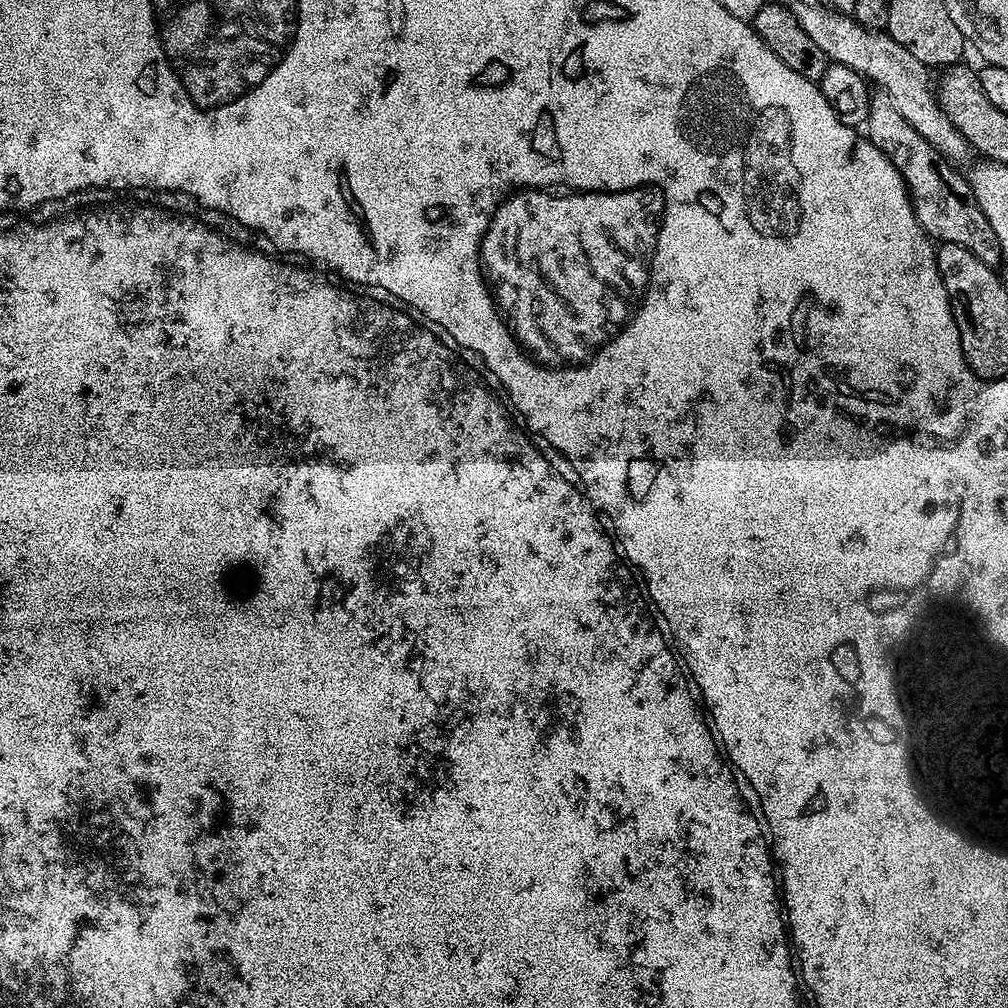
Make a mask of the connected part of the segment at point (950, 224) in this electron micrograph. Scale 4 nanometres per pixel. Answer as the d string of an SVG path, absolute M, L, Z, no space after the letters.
M879 90L872 92L866 136L900 171L912 197L916 220L927 236L936 242L966 246L974 258L982 258L987 264L996 266L1001 263L999 240L979 208L969 177L965 173L963 176L953 161L947 160L926 142L926 138L922 138L922 134L918 134L918 130L914 130L914 126L910 126L910 122L906 122L906 118L902 118L902 114L898 114L890 94Z

